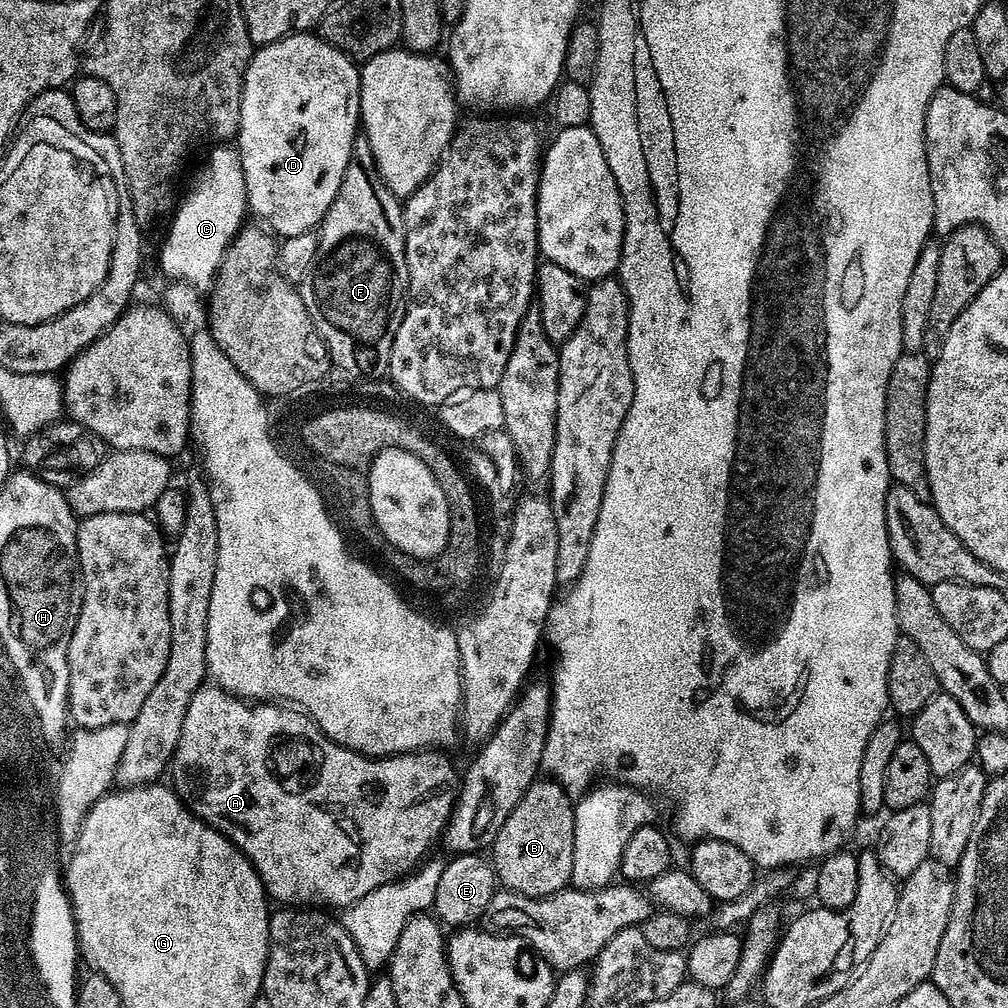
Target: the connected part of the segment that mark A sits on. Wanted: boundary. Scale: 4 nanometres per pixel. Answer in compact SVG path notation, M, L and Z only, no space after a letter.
M205 686L200 691L194 694L194 698L190 702L190 710L186 714L184 719L184 732L180 736L180 746L174 757L176 768L176 784L174 783L175 791L181 794L187 794L192 787L195 786L196 780L200 780L200 808L198 807L198 815L204 823L209 824L211 828L215 828L216 831L221 832L224 836L228 837L241 852L247 856L249 862L252 863L252 867L260 873L260 880L264 884L265 893L273 901L276 900L277 905L291 906L296 910L333 910L332 908L340 908L339 910L347 910L352 905L357 904L362 898L366 898L366 894L370 894L374 890L379 888L386 888L390 884L395 884L397 880L403 880L409 874L415 873L417 869L421 867L420 863L424 860L424 855L432 848L432 843L439 841L445 830L448 829L448 824L452 821L452 812L456 809L456 801L460 799L460 785L462 783L461 773L456 773L456 768L447 760L445 753L440 750L421 750L415 754L405 754L402 756L385 756L383 758L369 758L367 756L360 755L359 752L351 752L348 748L342 748L340 745L335 744L332 739L325 736L324 731L316 725L316 721L311 716L305 714L303 711L297 710L292 706L280 706L284 708L275 708L272 704L264 704L261 708L252 708L256 706L249 706L245 701L235 697L230 692L224 691L219 686Z

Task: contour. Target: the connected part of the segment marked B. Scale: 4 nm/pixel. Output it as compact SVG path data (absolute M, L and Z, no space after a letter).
M551 778L537 779L506 818L506 826L490 849L496 879L509 892L520 896L553 896L572 884L574 842L576 841L576 804L566 789Z

